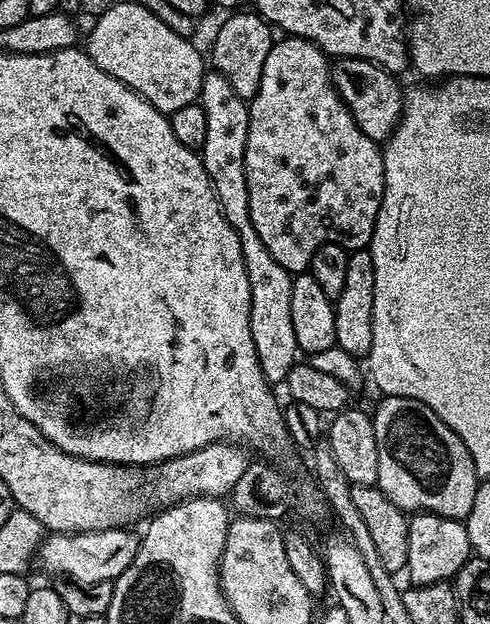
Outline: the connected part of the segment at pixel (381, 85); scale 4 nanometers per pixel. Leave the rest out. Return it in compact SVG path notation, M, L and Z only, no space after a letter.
M338 58L331 63L330 73L332 87L336 89L336 95L344 101L344 105L352 111L354 120L366 136L377 144L383 144L392 136L392 131L400 122L400 113L404 107L405 93L395 77L389 74L373 62L367 62L361 58Z

